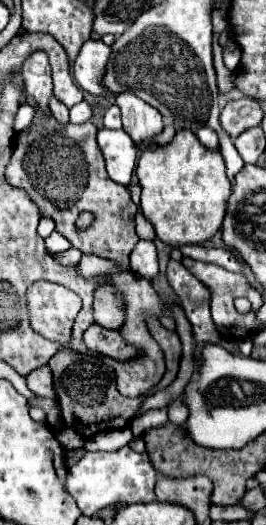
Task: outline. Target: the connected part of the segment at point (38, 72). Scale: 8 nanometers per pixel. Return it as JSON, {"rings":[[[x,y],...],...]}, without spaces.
{"rings":[[[34,52],[22,66],[26,94],[32,96],[40,106],[43,115],[51,115],[49,100],[53,95],[51,67],[44,52]]]}

